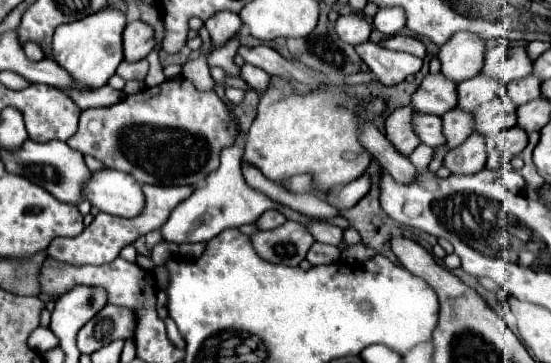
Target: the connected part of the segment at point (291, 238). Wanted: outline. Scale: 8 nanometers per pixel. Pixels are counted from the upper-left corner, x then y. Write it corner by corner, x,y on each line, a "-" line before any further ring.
286,221
282,227
272,231
256,231
250,235
250,241
262,259
288,267
298,267
314,243
312,235
294,221

